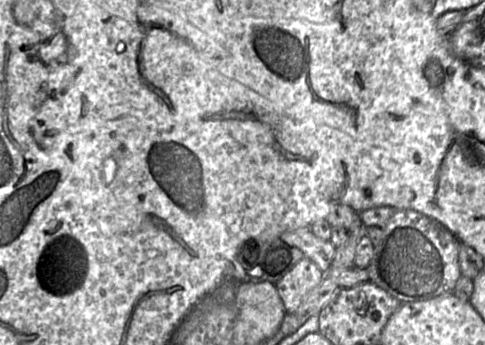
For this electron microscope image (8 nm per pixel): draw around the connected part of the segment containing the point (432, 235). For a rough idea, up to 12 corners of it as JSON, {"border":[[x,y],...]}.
{"border":[[397,210],[366,268],[402,303],[453,293],[460,241]]}

